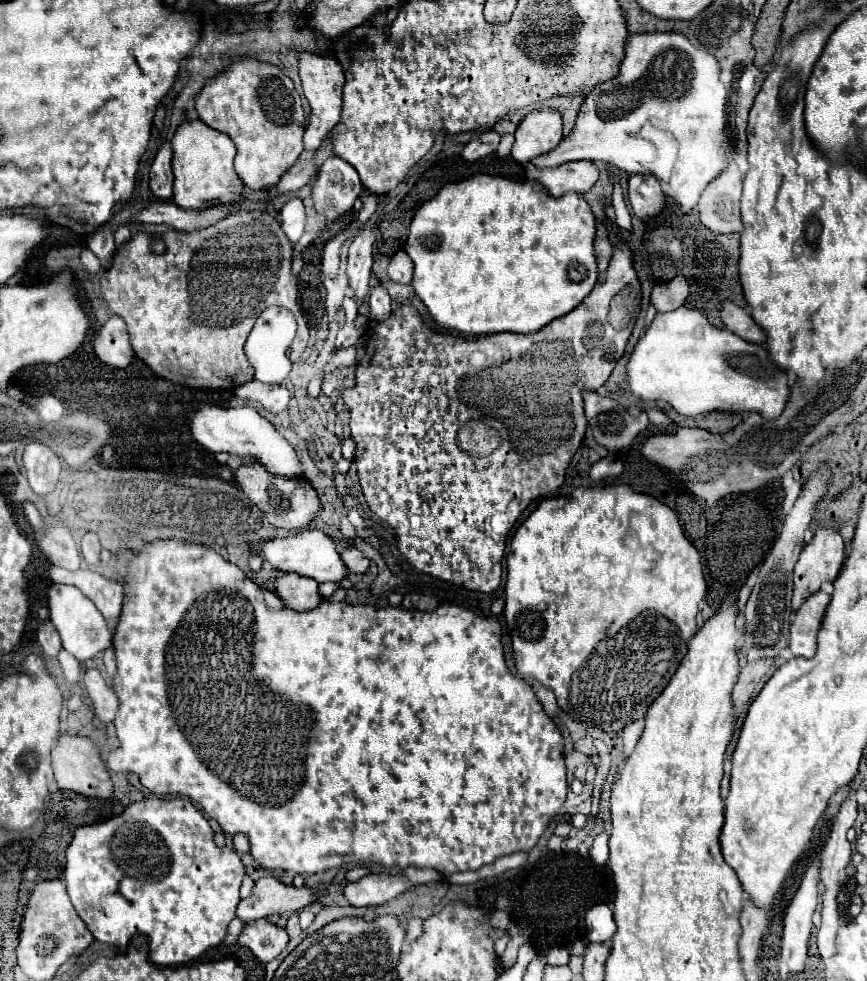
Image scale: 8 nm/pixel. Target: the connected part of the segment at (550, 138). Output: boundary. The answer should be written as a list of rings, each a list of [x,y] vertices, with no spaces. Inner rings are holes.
[[[548,107],[546,109],[536,109],[522,119],[514,137],[516,137],[516,141],[514,141],[514,147],[512,147],[512,157],[518,163],[528,163],[534,157],[552,151],[562,141],[562,115],[556,109],[548,109]]]

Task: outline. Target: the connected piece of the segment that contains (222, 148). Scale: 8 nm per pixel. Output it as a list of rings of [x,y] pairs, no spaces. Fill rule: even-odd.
[[[200,119],[186,121],[178,127],[172,139],[172,151],[174,151],[174,157],[172,157],[174,197],[172,199],[180,209],[204,211],[214,205],[234,203],[236,199],[242,199],[246,195],[244,183],[234,171],[236,145],[228,135],[214,131]],[[232,187],[236,189],[236,193],[232,193]]]

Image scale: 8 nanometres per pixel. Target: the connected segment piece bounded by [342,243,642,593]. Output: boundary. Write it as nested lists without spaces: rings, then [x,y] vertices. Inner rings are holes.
[[[618,243],[618,245],[614,245],[614,257],[610,261],[610,267],[608,267],[606,273],[600,273],[594,291],[574,311],[554,319],[542,331],[536,331],[534,335],[500,333],[500,335],[486,335],[486,337],[476,337],[476,339],[460,339],[460,337],[454,337],[452,333],[428,329],[424,325],[422,317],[418,315],[418,311],[412,305],[400,305],[396,311],[392,311],[392,315],[388,319],[368,323],[366,355],[356,365],[356,385],[342,391],[342,401],[350,409],[350,429],[352,429],[352,439],[356,441],[354,461],[358,465],[358,477],[360,477],[364,497],[366,497],[370,509],[396,531],[398,549],[410,561],[410,565],[416,571],[428,573],[428,575],[432,575],[436,579],[448,581],[452,585],[458,585],[458,587],[470,589],[470,591],[480,591],[480,593],[494,593],[500,587],[500,583],[502,583],[502,557],[504,557],[506,537],[508,537],[512,525],[516,523],[516,519],[520,517],[520,513],[534,499],[550,497],[564,483],[566,467],[570,465],[574,453],[582,445],[582,439],[584,439],[584,433],[586,433],[586,427],[588,427],[586,417],[584,417],[582,393],[600,389],[606,383],[606,379],[610,377],[616,361],[624,355],[626,341],[632,335],[634,321],[636,321],[636,317],[640,313],[640,301],[642,301],[642,289],[640,289],[640,281],[636,277],[636,271],[632,267],[632,253],[630,253],[628,245]],[[618,295],[622,295],[622,305],[618,309],[618,313],[622,311],[622,315],[618,315],[620,319],[612,319],[610,317],[610,311],[612,311],[610,307],[614,303],[614,297],[618,297]],[[518,419],[522,419],[522,449],[520,449],[520,455],[518,455],[518,447],[508,447],[508,441],[514,439],[514,425],[516,425],[514,421],[518,421]],[[458,429],[494,429],[496,439],[502,441],[502,443],[506,441],[506,447],[500,445],[488,457],[474,459],[468,453],[458,449],[458,445],[456,445]]]

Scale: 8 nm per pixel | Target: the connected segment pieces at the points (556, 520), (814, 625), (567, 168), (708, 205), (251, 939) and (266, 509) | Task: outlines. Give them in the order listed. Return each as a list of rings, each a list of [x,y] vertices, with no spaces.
[[[604,485],[604,487],[578,487],[570,497],[544,499],[530,517],[518,527],[510,541],[510,553],[506,557],[506,587],[504,587],[504,619],[512,637],[514,661],[518,673],[538,679],[556,695],[556,703],[576,721],[600,727],[606,733],[622,731],[628,723],[646,715],[648,705],[664,691],[672,675],[676,673],[680,661],[686,655],[686,643],[696,633],[696,613],[698,603],[706,595],[706,579],[700,565],[700,553],[684,537],[678,517],[670,507],[658,499],[636,493],[628,485]]]
[[[818,591],[810,599],[806,599],[798,609],[796,619],[790,627],[790,649],[796,657],[810,659],[816,653],[816,635],[820,631],[828,603],[830,595]]]
[[[570,161],[552,169],[538,169],[526,165],[528,179],[542,183],[554,197],[562,197],[568,191],[586,193],[598,181],[598,167],[592,161]]]
[[[726,169],[714,179],[698,203],[702,225],[716,233],[742,233],[740,191],[742,175],[738,169]]]
[[[258,919],[242,929],[238,943],[248,947],[262,963],[268,963],[288,945],[288,933],[266,919]]]
[[[250,463],[250,465],[242,465],[236,473],[236,481],[242,487],[242,491],[246,493],[246,497],[258,505],[258,509],[266,515],[266,519],[274,525],[274,527],[284,527],[284,529],[302,529],[306,527],[318,513],[320,509],[320,499],[314,491],[312,485],[304,483],[296,483],[292,479],[276,479],[266,475],[266,471],[262,471],[262,467],[258,467],[258,463]]]

